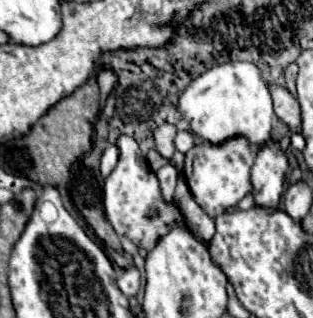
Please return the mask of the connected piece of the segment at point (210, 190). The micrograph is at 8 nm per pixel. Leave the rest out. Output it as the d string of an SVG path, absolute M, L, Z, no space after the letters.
M231 138L221 146L213 144L201 144L193 146L185 154L185 182L189 190L193 192L197 204L211 216L219 216L227 206L237 204L241 198L245 198L251 192L251 180L249 172L255 162L257 150L247 144L245 138Z

